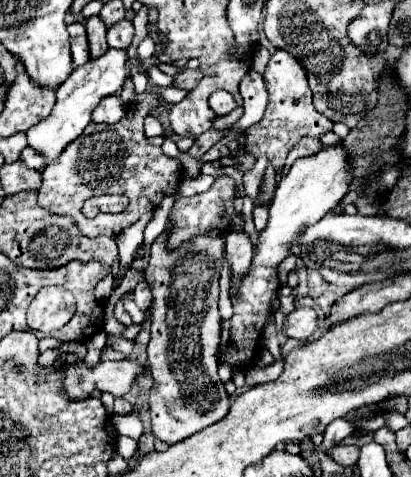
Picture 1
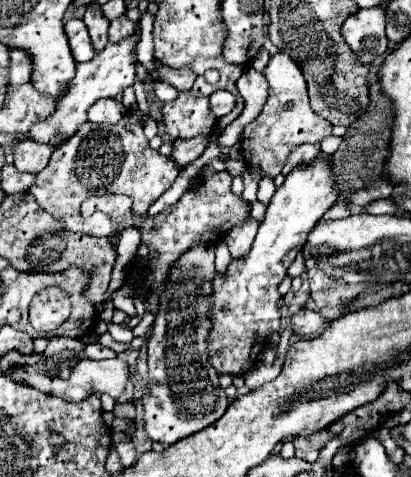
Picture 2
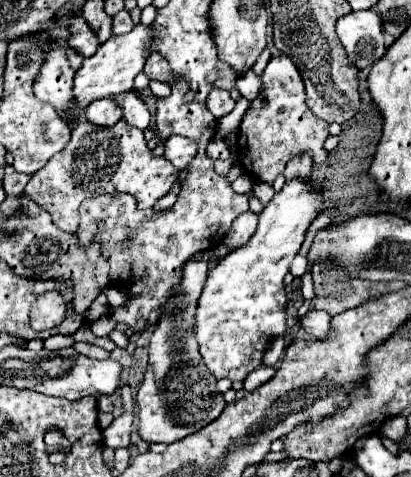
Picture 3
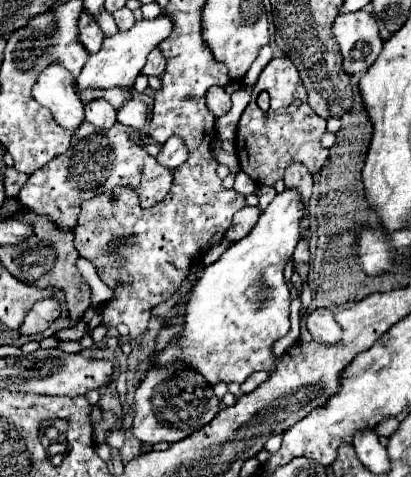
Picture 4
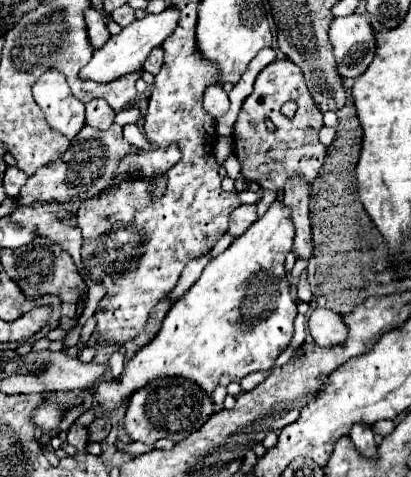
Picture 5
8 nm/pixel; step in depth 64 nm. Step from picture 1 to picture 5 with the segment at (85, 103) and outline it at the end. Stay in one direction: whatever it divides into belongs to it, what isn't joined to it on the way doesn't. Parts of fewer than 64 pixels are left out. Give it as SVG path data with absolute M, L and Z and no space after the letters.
M166 8L162 14L148 14L142 20L134 20L128 28L124 28L118 36L110 36L108 42L94 52L92 60L80 70L80 78L108 84L112 80L118 80L118 76L126 76L126 74L142 70L150 50L160 46L164 38L168 38L174 32L178 24L178 16L180 16L178 8Z

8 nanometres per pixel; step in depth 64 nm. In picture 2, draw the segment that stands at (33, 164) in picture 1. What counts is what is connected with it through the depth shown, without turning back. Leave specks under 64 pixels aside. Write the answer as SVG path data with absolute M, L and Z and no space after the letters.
M24 140L20 142L14 152L18 156L18 170L20 172L32 172L38 174L40 170L46 168L50 156L52 156L52 146L46 144L38 144L34 140Z

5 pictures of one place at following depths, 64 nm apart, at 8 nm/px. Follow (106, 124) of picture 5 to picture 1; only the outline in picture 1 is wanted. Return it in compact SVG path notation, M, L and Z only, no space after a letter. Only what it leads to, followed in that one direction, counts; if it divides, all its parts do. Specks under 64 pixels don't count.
M108 96L104 98L98 108L92 112L94 122L106 122L106 124L116 124L124 116L126 106L118 96Z

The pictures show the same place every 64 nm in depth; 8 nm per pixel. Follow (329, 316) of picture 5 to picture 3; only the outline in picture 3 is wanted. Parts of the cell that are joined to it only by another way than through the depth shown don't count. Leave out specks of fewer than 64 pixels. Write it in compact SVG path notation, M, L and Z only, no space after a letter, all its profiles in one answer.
M310 310L302 318L298 318L300 326L316 340L322 340L328 336L330 330L330 316L322 310Z

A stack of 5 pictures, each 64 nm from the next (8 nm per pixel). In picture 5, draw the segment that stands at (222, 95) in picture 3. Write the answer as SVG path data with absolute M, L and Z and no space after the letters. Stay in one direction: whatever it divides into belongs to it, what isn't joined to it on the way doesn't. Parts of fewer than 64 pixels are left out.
M220 84L208 86L204 92L204 110L214 118L222 118L228 112L230 104L228 104L228 94L222 90Z

